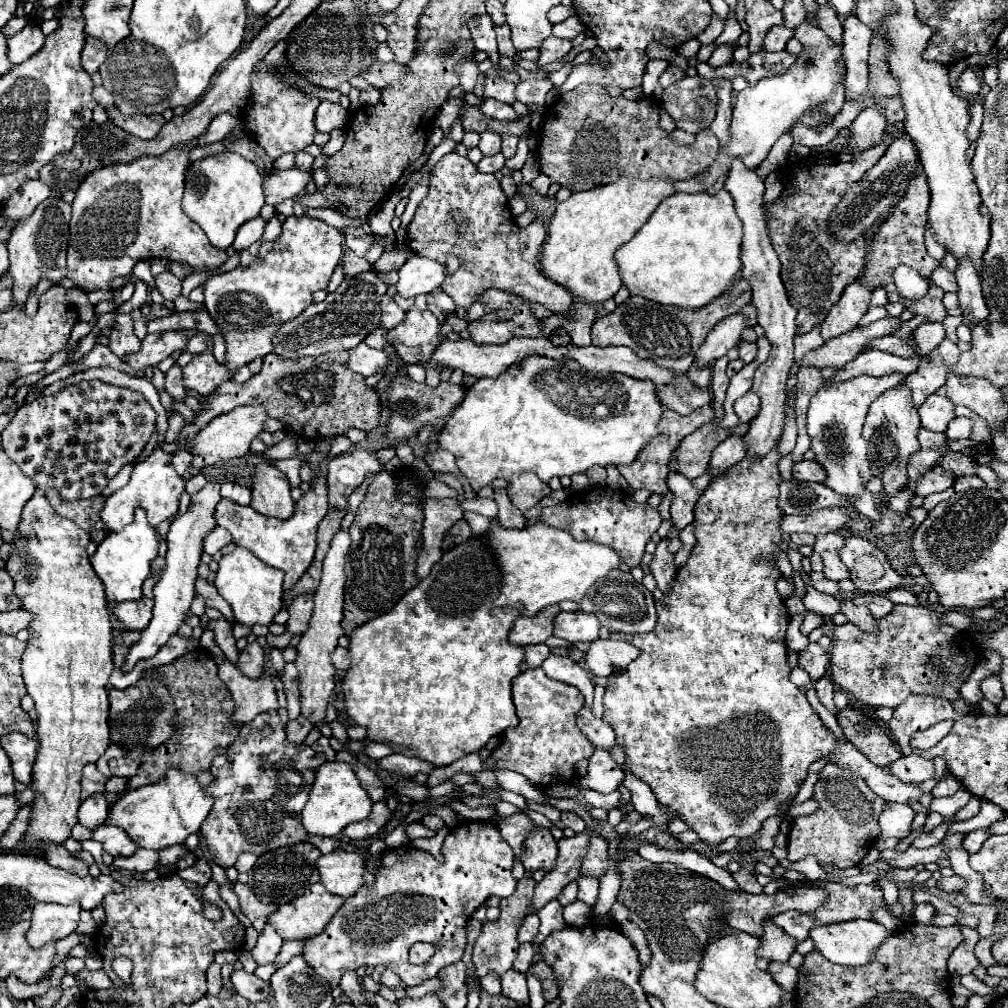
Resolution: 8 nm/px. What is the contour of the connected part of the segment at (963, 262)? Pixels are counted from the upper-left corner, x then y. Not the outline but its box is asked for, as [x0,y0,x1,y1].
[954,257,988,323]

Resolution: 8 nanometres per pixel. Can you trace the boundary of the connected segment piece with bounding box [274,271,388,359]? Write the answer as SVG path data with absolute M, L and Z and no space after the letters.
M374 271L360 273L356 277L346 277L334 293L328 293L322 303L312 303L296 319L282 325L274 337L274 353L286 359L298 357L318 357L330 351L352 349L366 339L368 333L380 327L382 311L380 299L386 293L386 283L382 283Z

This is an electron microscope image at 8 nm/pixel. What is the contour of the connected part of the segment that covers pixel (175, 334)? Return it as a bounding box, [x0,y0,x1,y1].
[124,331,188,369]

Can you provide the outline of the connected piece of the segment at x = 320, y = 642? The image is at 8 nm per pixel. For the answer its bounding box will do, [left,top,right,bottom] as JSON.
[296,529,350,725]

